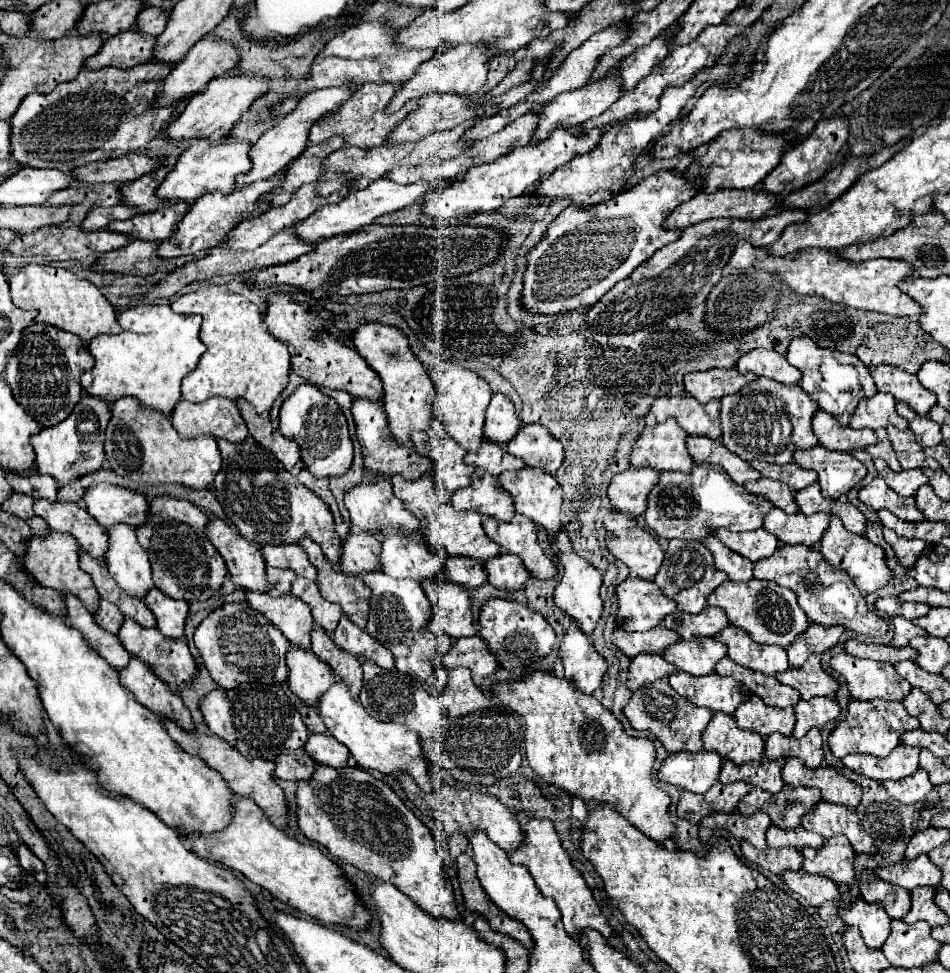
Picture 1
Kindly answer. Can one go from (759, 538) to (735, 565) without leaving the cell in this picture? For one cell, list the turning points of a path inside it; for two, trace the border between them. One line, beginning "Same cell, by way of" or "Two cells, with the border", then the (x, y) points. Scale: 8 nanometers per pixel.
Two cells, with the border (715, 534), (717, 540), (724, 543), (726, 547), (753, 562)

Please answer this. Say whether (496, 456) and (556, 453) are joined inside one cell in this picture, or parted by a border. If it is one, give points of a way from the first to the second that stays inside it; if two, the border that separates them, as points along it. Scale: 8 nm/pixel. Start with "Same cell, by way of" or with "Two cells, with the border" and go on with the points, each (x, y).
Two cells, with the border (502, 445), (508, 453), (511, 453), (514, 457), (519, 457), (521, 460), (524, 460), (525, 466)

